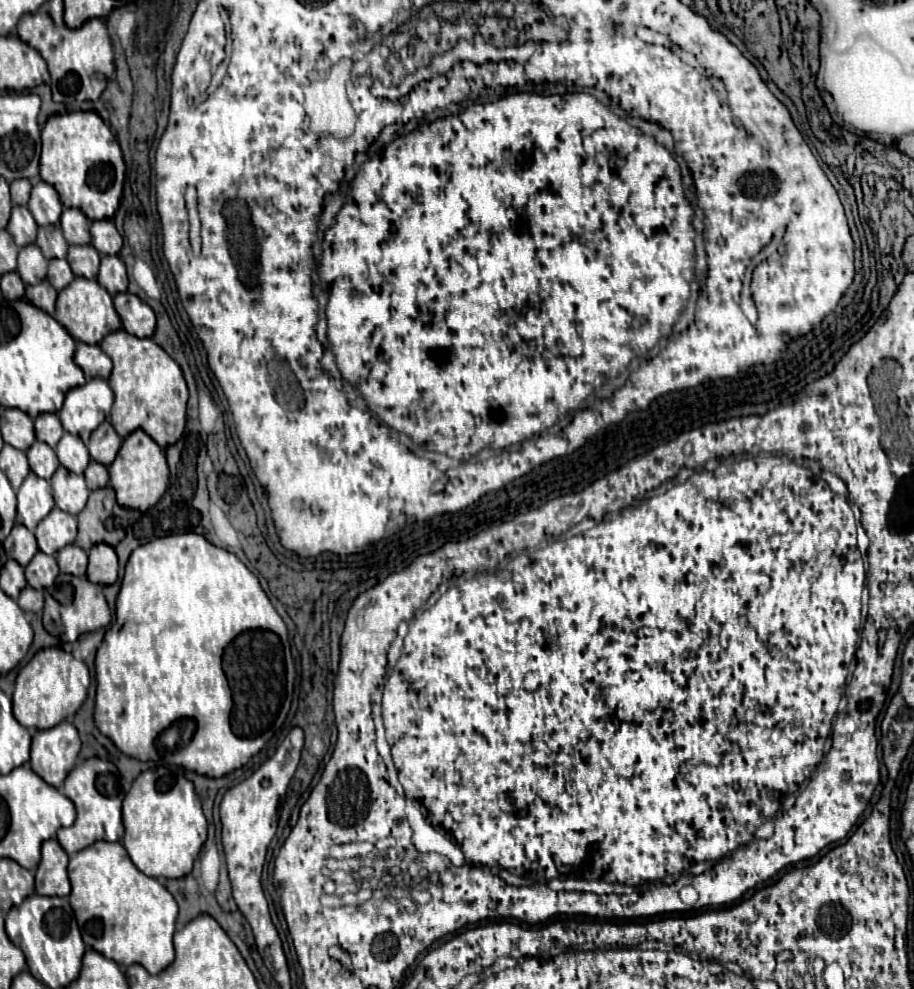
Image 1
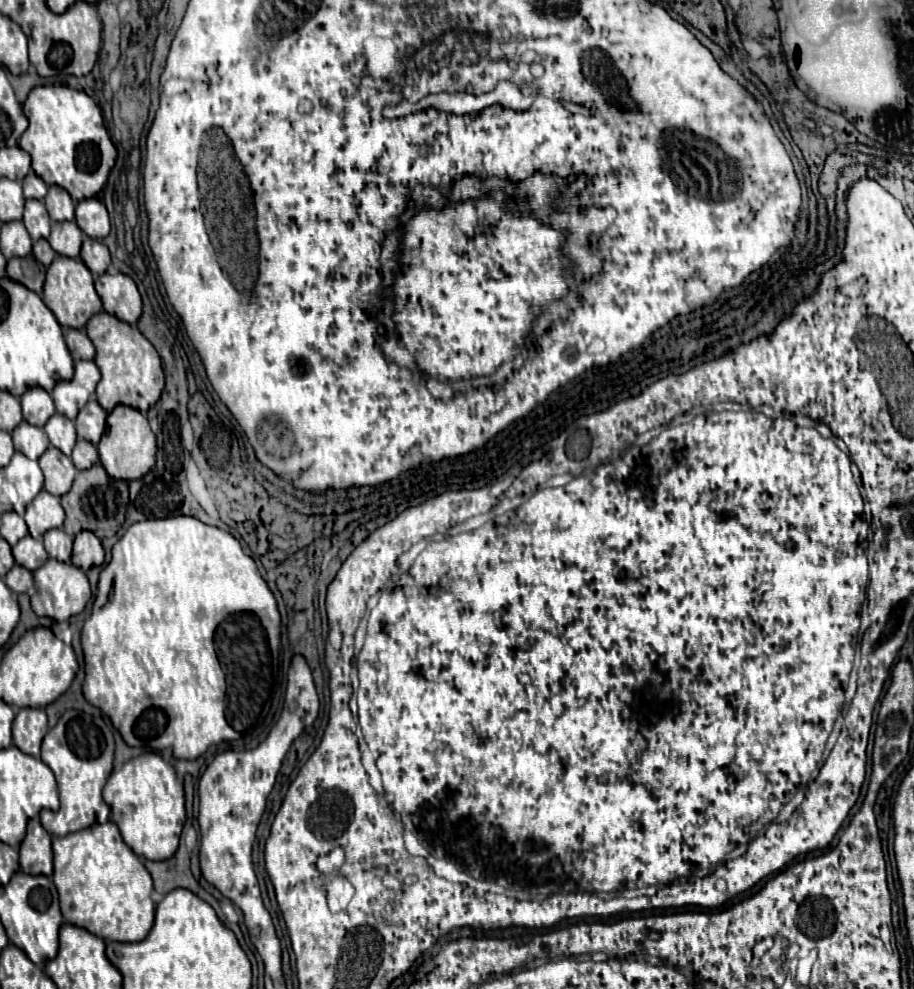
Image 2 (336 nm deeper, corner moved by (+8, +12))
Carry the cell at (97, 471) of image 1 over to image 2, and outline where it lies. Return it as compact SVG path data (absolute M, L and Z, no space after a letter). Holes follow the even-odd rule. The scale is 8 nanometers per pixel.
M78 440L72 452L72 460L78 470L88 470L98 462L98 450L94 444L88 444L88 440Z

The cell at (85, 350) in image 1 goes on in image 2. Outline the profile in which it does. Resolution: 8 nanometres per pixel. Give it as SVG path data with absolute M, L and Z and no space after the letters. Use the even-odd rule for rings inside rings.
M68 328L64 332L64 340L66 340L66 346L74 360L92 360L94 358L94 344L90 342L90 338L86 336L84 330Z

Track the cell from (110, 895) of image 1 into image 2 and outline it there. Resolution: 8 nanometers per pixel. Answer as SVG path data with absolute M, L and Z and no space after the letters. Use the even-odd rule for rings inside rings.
M114 822L94 824L68 836L52 838L52 852L54 852L52 880L58 890L62 916L68 924L86 928L88 932L104 940L116 940L116 942L140 942L148 936L154 924L154 902L150 898L152 878L144 868L144 864L140 862L140 858L124 844L120 830Z

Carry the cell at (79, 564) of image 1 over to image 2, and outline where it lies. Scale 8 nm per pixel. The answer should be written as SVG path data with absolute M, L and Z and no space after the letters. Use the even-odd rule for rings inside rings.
M54 528L54 530L48 530L44 534L44 548L46 552L60 560L60 562L70 562L70 554L72 554L72 542L74 538L68 536L64 530L60 528Z

